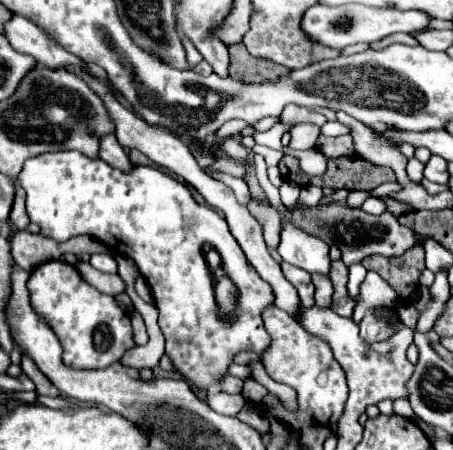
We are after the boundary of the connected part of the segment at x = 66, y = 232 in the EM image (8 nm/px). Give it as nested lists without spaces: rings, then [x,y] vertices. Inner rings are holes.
[[[59,151],[31,157],[25,161],[17,179],[27,193],[29,221],[41,227],[41,235],[55,241],[67,241],[75,235],[91,235],[107,245],[113,253],[127,255],[137,263],[141,275],[151,287],[155,307],[159,309],[159,327],[167,339],[165,351],[173,359],[177,373],[199,389],[207,389],[227,373],[227,367],[233,363],[233,353],[261,353],[269,345],[269,335],[261,321],[261,309],[273,303],[271,287],[255,273],[255,269],[251,269],[251,265],[247,265],[247,259],[231,235],[227,221],[215,209],[195,203],[183,183],[153,167],[135,167],[131,173],[121,173],[105,161],[89,159],[79,151]],[[207,247],[213,247],[221,255],[223,269],[237,287],[237,305],[233,311],[235,317],[231,321],[225,321],[219,315],[219,303],[215,301],[215,279],[205,261]]]

